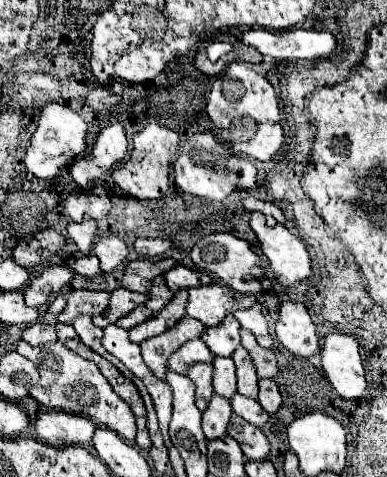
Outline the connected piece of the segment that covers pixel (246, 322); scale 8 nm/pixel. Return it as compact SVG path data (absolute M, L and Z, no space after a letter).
M254 304L248 310L238 310L238 312L234 312L234 316L236 316L236 320L240 322L242 328L250 330L256 336L256 340L262 348L274 348L272 336L268 334L268 322L262 316L262 306L260 304Z

